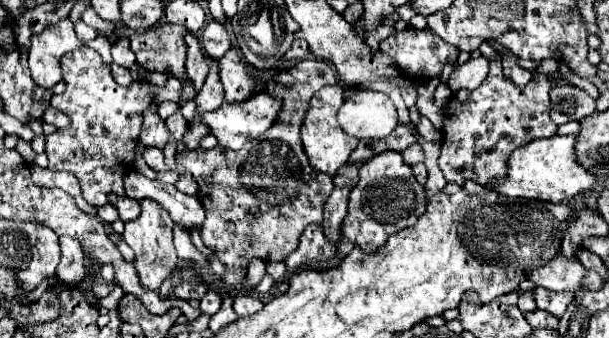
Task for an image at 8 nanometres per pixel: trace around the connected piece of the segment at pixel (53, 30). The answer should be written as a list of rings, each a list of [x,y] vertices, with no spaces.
[[[66,17],[58,23],[50,23],[44,31],[32,35],[28,63],[32,71],[32,79],[40,87],[54,87],[60,79],[60,57],[68,51],[80,49],[82,41],[74,33],[74,23]]]

